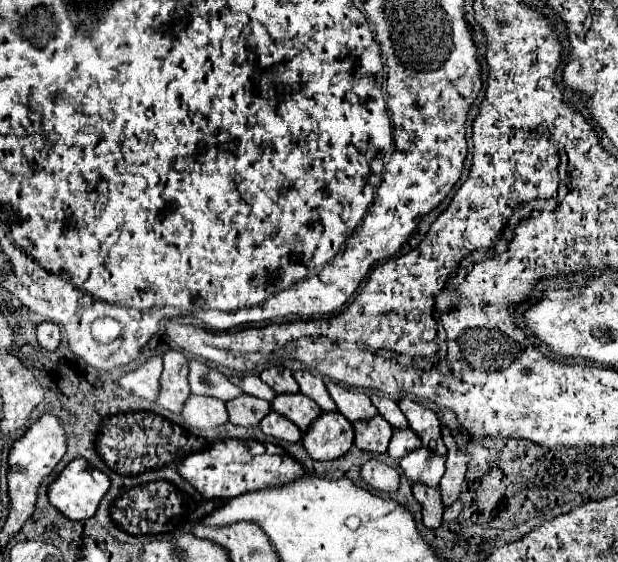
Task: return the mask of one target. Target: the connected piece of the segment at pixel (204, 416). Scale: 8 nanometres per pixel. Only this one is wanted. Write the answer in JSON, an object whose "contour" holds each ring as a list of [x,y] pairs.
{"contour":[[[189,396],[181,416],[185,418],[185,422],[193,428],[201,428],[201,430],[209,430],[215,426],[221,426],[227,422],[227,410],[225,410],[225,402],[217,400],[217,398],[209,398],[209,396]]]}

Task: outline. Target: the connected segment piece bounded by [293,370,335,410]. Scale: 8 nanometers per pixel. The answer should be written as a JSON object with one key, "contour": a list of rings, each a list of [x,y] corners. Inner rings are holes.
{"contour":[[[297,370],[293,376],[295,376],[297,384],[299,384],[301,394],[309,396],[311,400],[315,400],[321,410],[335,410],[333,400],[329,398],[329,392],[327,392],[327,388],[325,388],[321,378],[317,378],[317,376],[313,376],[313,374],[305,372],[305,370]]]}

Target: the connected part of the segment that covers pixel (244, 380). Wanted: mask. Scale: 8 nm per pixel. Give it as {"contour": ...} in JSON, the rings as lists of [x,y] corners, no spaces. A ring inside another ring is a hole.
{"contour":[[[243,374],[243,376],[231,376],[229,378],[233,384],[237,384],[245,394],[251,394],[251,396],[257,396],[257,398],[263,398],[267,402],[273,400],[275,392],[271,390],[271,386],[267,386],[259,376],[255,374]]]}

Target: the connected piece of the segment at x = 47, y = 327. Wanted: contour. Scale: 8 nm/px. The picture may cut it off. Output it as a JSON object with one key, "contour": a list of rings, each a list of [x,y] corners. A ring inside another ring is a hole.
{"contour":[[[41,322],[37,326],[37,340],[45,350],[57,350],[61,342],[61,330],[53,322]]]}

